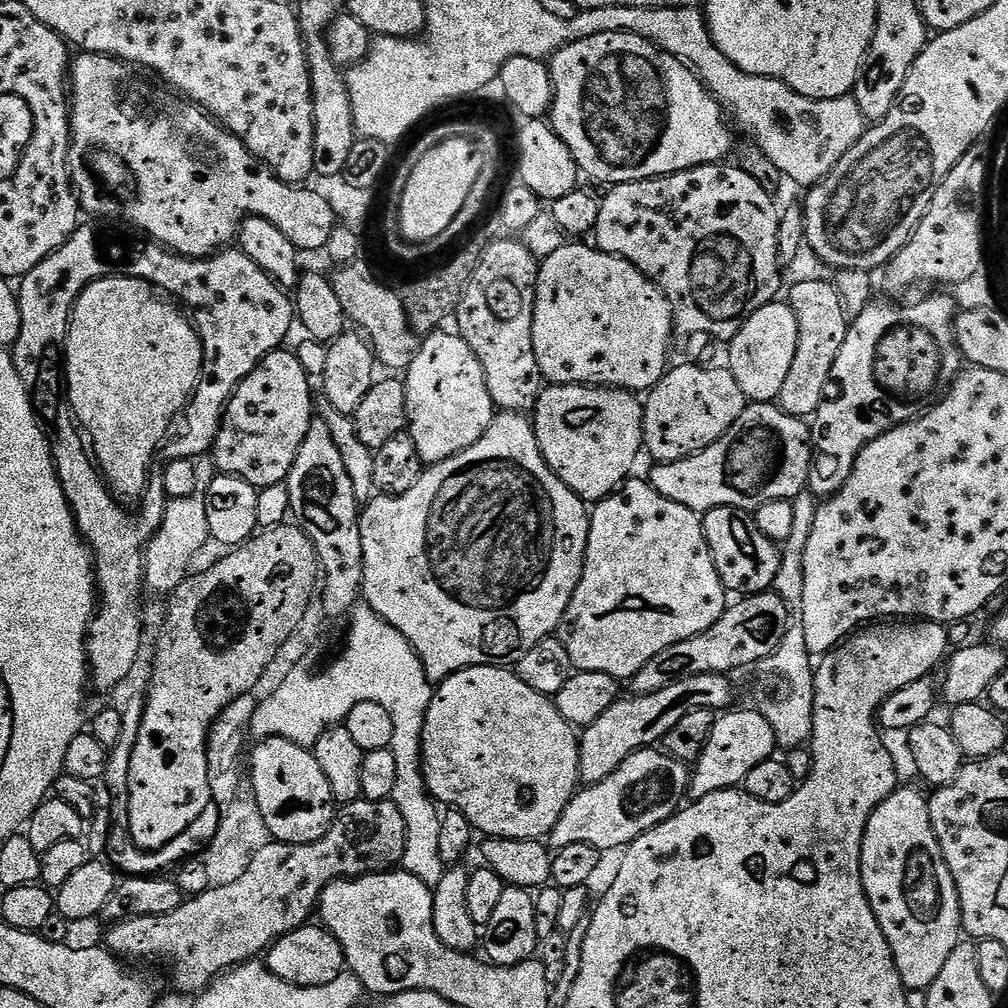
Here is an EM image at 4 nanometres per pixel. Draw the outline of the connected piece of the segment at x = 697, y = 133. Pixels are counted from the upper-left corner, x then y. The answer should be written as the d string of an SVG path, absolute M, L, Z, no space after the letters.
M625 32L594 34L594 38L582 38L582 42L558 50L551 57L550 67L552 129L566 146L570 146L570 154L574 154L581 173L601 180L604 186L653 180L656 176L673 176L675 172L685 172L703 164L718 164L727 161L733 151L729 121L720 117L720 101L689 65L656 48L648 40Z

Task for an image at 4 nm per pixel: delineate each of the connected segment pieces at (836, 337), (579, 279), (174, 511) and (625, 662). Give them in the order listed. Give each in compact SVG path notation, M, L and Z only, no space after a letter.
M800 280L786 292L787 303L792 305L794 318L798 318L798 350L794 350L794 362L790 362L790 371L786 374L786 382L782 382L782 390L778 397L778 407L786 414L801 418L815 417L818 406L826 398L824 392L832 380L832 367L838 358L838 350L842 350L842 342L846 342L850 317L844 308L842 298L838 294L835 283L828 280Z
M566 242L554 254L539 261L532 319L532 345L538 370L549 385L587 384L622 388L633 394L647 393L670 367L668 347L674 341L674 329L668 297L630 262L584 243L588 242Z
M196 496L169 499L164 524L149 540L144 554L144 579L147 587L156 592L171 594L183 582L184 577L189 575L190 560L201 549L205 539L203 503L198 502Z
M636 479L625 480L619 490L613 492L605 500L599 501L591 509L590 534L584 555L584 569L580 575L578 586L570 598L570 606L566 606L566 614L558 629L558 639L562 642L562 646L566 646L566 654L570 654L573 669L582 672L610 674L615 680L621 682L631 681L632 677L638 674L638 670L642 670L642 666L646 666L646 662L650 662L650 658L662 654L662 650L666 650L686 638L694 638L698 634L710 630L710 626L714 626L714 622L718 622L718 618L722 618L722 614L730 604L722 578L714 566L710 546L706 542L701 513L690 510L686 506L678 506L678 502L658 494L658 490L654 490L654 486L647 479Z

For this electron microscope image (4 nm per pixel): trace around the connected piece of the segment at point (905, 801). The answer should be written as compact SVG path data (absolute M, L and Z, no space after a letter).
M914 786L897 787L890 798L883 800L874 814L870 814L870 822L862 838L860 869L866 898L874 910L874 918L878 918L878 926L882 926L882 934L886 934L886 942L890 942L894 966L898 966L905 989L922 992L930 987L938 974L942 974L942 966L946 966L954 946L962 943L962 925L958 890L930 822L928 796L910 787Z

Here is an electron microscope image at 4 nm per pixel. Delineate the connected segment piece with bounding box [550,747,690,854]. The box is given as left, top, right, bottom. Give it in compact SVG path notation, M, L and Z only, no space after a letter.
M650 747L630 754L610 778L602 778L602 782L577 791L552 827L551 847L565 848L574 846L574 842L586 842L586 846L599 848L604 854L611 848L623 850L654 826L676 815L688 796L689 779L689 765L675 760L663 750Z

